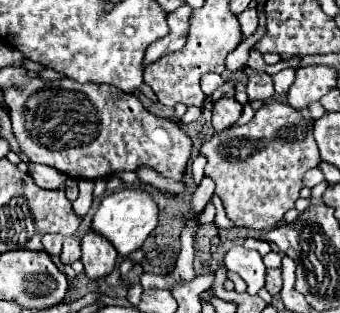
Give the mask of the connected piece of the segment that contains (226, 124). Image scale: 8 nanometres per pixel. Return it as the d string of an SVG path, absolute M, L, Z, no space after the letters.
M219 98L217 102L213 102L213 128L217 132L231 128L233 122L241 116L241 110L243 106L235 98Z

